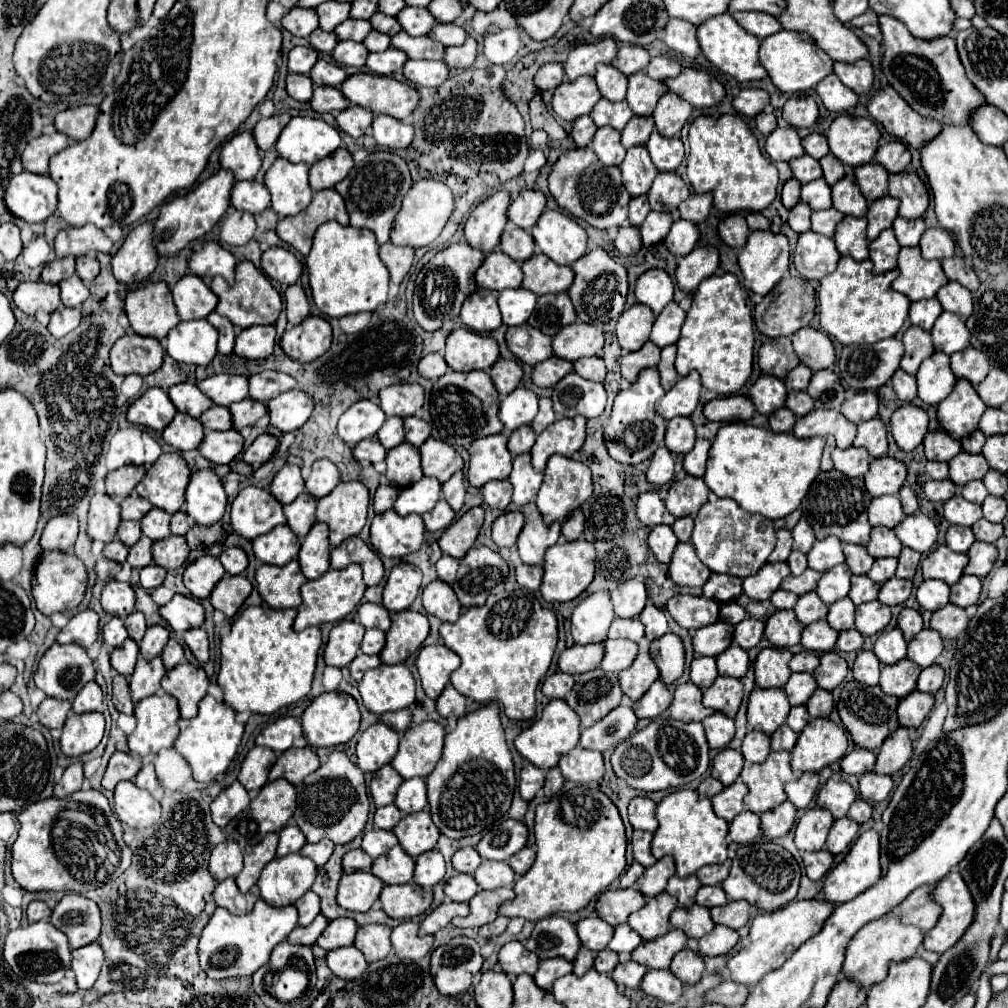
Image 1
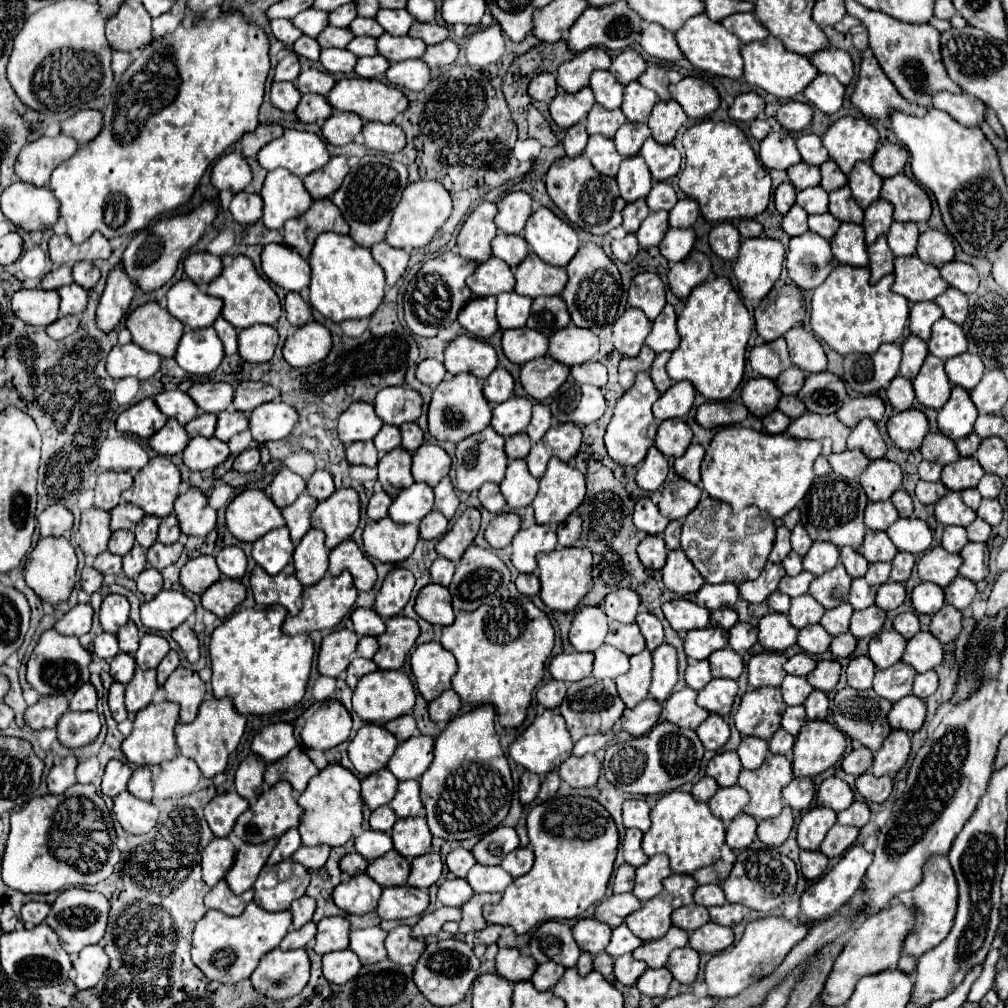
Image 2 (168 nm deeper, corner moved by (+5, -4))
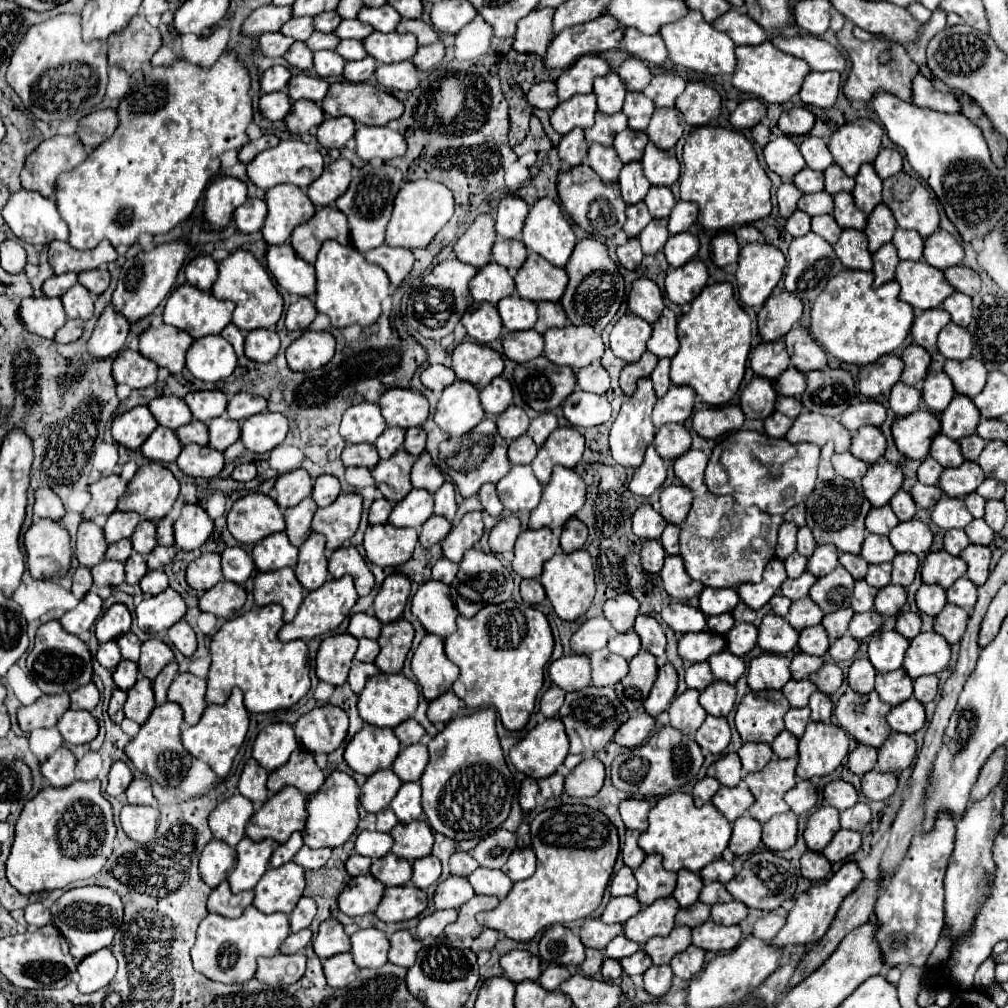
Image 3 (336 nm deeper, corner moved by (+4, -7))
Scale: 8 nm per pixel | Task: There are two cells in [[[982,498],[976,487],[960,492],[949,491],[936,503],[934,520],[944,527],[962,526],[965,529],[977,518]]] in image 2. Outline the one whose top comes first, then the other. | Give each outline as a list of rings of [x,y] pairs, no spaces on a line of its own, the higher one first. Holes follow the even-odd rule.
[[[976,487],[968,488],[967,490],[961,490],[960,494],[966,506],[972,508],[972,511],[978,510],[980,501],[983,496],[981,496],[980,492],[978,492],[978,489],[976,489]]]
[[[949,491],[935,505],[935,522],[948,526],[967,528],[977,518],[977,511],[972,511],[964,504],[960,492]]]

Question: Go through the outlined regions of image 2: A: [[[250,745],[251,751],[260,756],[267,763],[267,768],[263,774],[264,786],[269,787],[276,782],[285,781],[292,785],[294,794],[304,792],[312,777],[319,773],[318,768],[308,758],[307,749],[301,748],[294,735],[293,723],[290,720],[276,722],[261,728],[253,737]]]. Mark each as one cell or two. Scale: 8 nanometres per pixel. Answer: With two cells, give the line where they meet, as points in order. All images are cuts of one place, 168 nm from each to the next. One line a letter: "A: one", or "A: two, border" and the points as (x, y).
A: two, border (298, 745), (282, 758), (267, 764)

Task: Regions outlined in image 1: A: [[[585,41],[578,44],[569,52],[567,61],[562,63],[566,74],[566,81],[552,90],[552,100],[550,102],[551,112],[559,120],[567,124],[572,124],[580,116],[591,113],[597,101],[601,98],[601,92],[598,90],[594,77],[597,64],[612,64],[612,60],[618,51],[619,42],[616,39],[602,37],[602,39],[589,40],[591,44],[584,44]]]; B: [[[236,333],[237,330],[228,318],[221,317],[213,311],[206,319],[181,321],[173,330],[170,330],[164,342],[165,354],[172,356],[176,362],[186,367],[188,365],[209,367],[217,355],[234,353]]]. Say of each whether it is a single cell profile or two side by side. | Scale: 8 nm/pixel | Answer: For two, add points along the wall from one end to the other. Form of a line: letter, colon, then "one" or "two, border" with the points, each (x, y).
A: two, border (593, 77), (584, 74), (572, 81), (566, 81)
B: two, border (205, 319), (217, 332), (218, 354)

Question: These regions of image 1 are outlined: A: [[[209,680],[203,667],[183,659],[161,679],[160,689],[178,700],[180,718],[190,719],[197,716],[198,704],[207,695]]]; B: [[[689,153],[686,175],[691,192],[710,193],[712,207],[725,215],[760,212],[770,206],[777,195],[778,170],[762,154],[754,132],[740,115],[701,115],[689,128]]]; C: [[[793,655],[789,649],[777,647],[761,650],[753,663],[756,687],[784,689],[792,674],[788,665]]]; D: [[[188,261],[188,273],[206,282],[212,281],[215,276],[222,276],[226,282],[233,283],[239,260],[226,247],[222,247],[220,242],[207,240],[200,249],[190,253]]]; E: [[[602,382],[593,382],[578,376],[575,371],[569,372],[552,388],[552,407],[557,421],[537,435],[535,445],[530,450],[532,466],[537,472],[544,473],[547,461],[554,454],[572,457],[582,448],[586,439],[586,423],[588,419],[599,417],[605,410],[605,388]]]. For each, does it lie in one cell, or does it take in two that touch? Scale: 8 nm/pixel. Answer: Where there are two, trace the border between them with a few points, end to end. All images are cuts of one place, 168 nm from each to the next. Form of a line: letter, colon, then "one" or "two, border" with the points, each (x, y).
A: one
B: one
C: one
D: one
E: two, border (559, 418), (561, 416), (573, 417), (579, 414), (587, 419)

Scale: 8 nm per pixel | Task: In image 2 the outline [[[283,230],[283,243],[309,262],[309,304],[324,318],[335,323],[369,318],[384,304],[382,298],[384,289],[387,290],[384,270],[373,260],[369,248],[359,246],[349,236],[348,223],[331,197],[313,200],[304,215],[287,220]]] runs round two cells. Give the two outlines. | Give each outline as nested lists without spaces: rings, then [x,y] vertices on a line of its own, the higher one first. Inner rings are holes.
[[[331,197],[313,200],[304,215],[287,220],[283,230],[283,243],[306,259],[311,254],[314,241],[322,232],[349,235],[348,223]]]
[[[322,232],[314,241],[307,260],[311,268],[309,304],[324,318],[335,323],[369,318],[384,304],[382,298],[384,289],[387,290],[384,270],[373,260],[371,250],[356,244],[351,236]]]

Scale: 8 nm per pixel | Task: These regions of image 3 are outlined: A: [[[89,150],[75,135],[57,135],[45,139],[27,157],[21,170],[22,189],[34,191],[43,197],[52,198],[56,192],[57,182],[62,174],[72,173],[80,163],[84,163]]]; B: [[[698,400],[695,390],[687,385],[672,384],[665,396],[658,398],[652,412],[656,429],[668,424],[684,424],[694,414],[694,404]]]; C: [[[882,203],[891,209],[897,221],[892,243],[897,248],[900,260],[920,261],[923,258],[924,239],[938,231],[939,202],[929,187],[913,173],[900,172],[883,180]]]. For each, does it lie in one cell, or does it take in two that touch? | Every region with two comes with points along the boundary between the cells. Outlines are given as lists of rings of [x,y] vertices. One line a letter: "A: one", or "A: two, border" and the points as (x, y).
A: one
B: one
C: two, border (898, 228), (913, 229), (923, 239)

